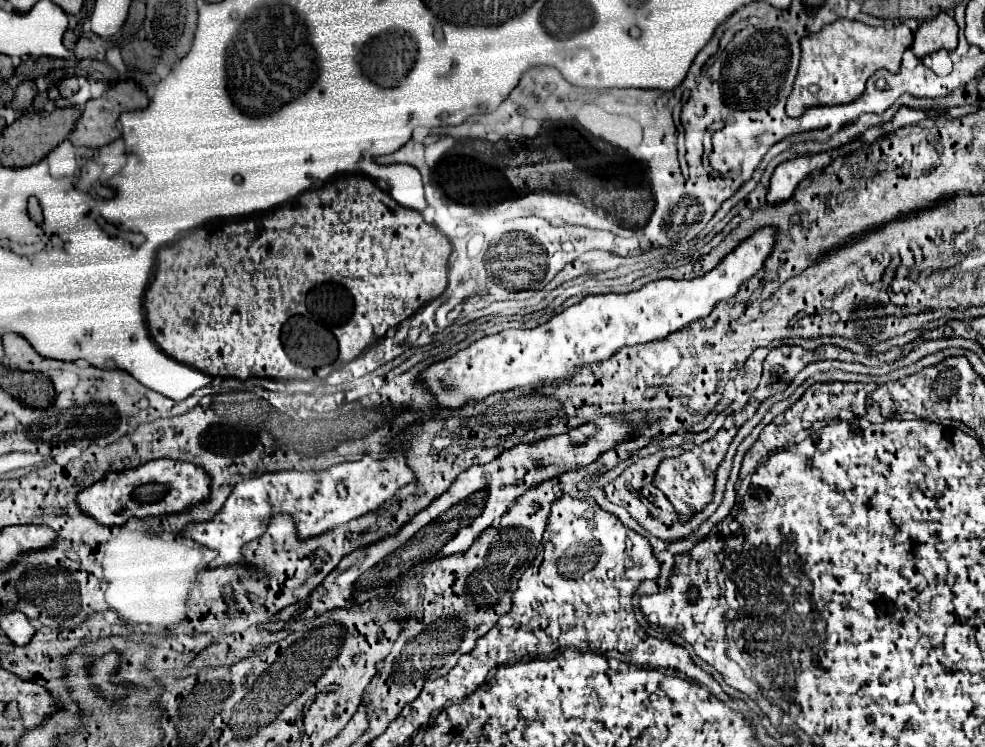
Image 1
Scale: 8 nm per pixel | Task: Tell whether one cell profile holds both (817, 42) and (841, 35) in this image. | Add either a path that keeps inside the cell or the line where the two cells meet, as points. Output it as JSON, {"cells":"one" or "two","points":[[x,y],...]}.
{"cells":"one","points":[[828,35]]}

